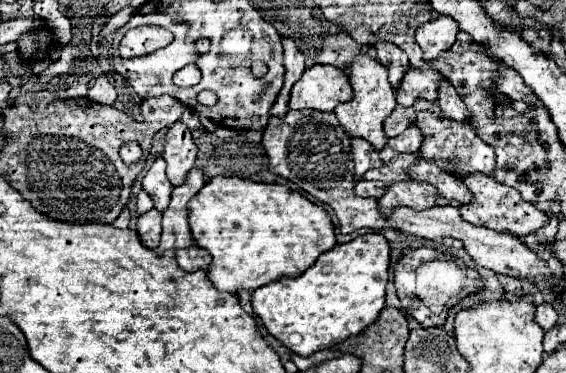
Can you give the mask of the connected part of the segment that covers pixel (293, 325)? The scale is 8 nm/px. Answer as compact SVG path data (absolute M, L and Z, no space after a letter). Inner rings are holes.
M377 232L363 234L347 244L337 244L335 248L323 252L317 258L317 262L311 268L307 268L301 276L281 278L277 282L257 288L251 294L251 306L253 312L261 318L263 326L277 340L281 340L291 352L299 356L309 356L317 350L343 342L349 336L359 334L363 328L373 324L373 320L385 306L385 286L389 278L387 270L389 270L389 242L385 240L385 236Z

